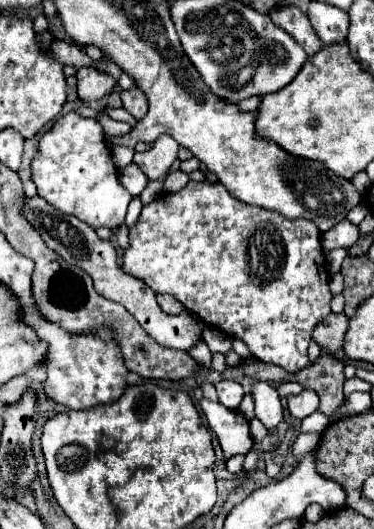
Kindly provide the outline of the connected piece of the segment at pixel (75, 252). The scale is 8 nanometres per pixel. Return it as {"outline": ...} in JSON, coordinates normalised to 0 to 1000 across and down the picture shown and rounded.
{"outline":[[[99,369],[78,376],[72,391],[61,395],[61,406],[104,437],[104,444],[126,459],[126,467],[136,467],[147,478],[158,478],[179,497],[195,497],[195,501],[217,505],[227,516],[238,516],[238,524],[254,535],[259,554],[297,569],[324,573],[372,607],[372,614],[388,618],[388,626],[420,648],[430,648],[441,656],[505,664],[511,656],[521,656],[537,645],[548,611],[537,614],[537,607],[527,599],[516,599],[505,588],[479,592],[479,595],[436,592],[414,569],[414,554],[382,531],[329,516],[329,509],[313,501],[313,474],[307,474],[302,459],[265,452],[265,444],[254,440],[249,429],[238,429],[233,422],[211,418],[195,406],[174,406],[174,403],[152,399],[142,388],[131,388],[120,376],[110,376]]]}

